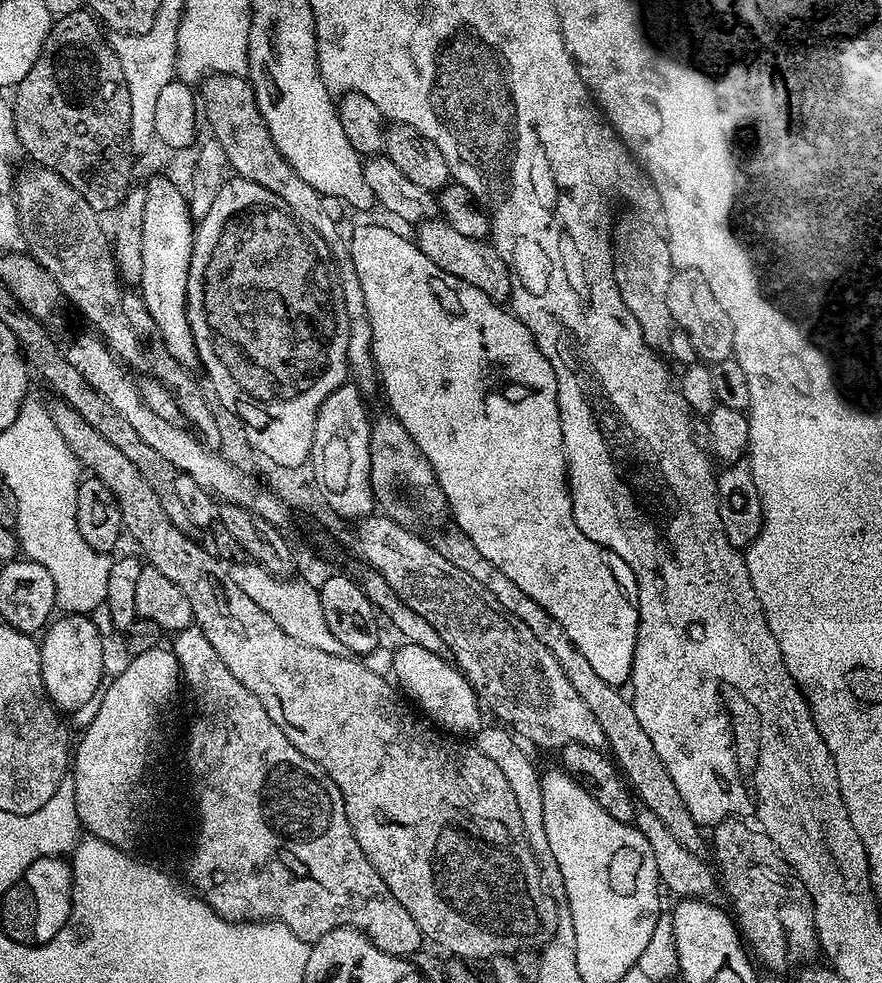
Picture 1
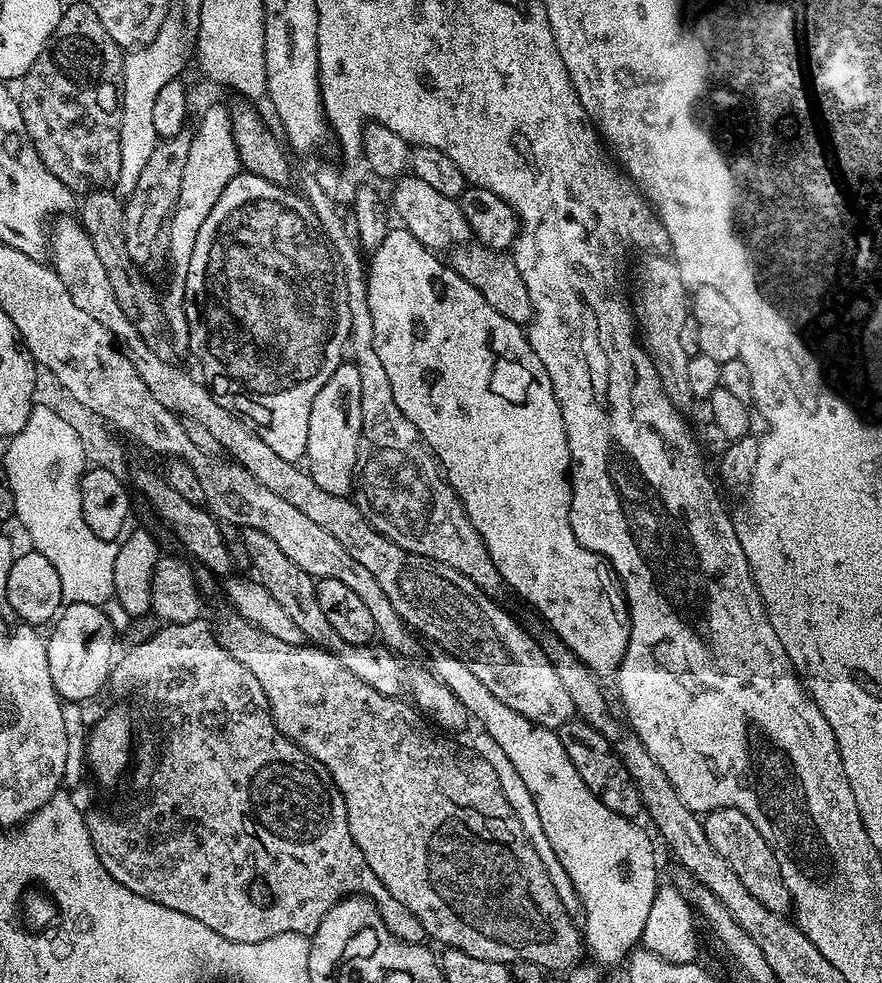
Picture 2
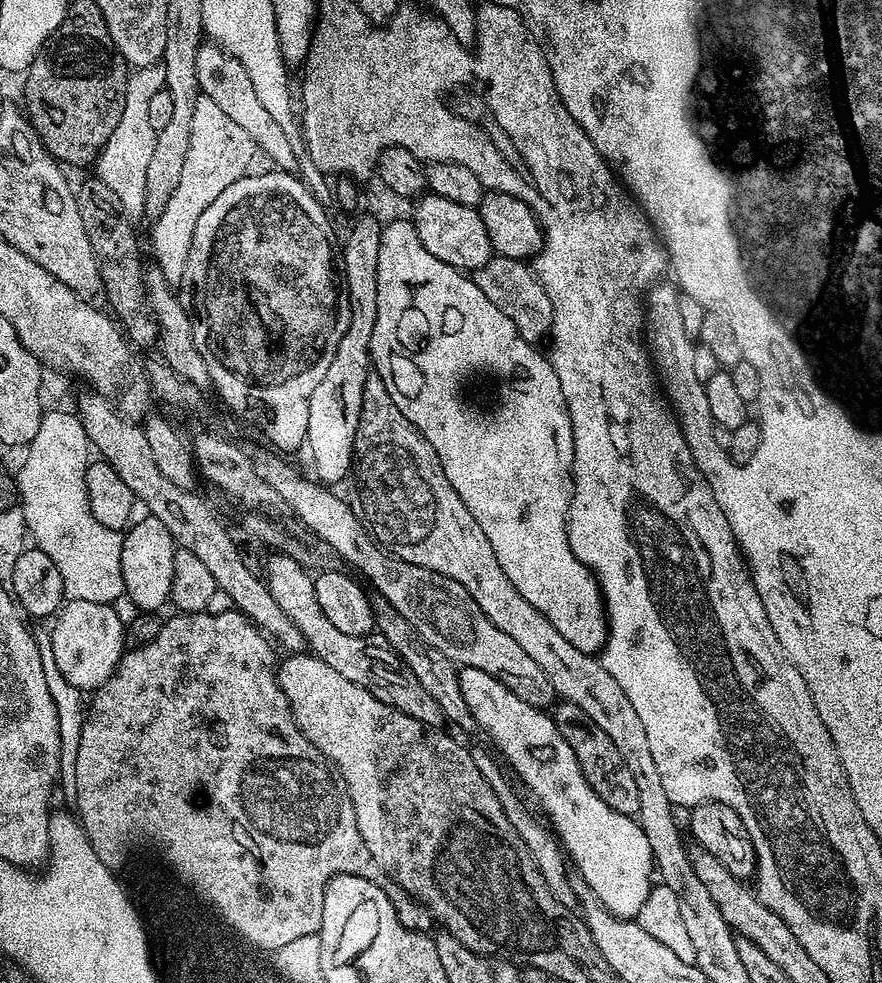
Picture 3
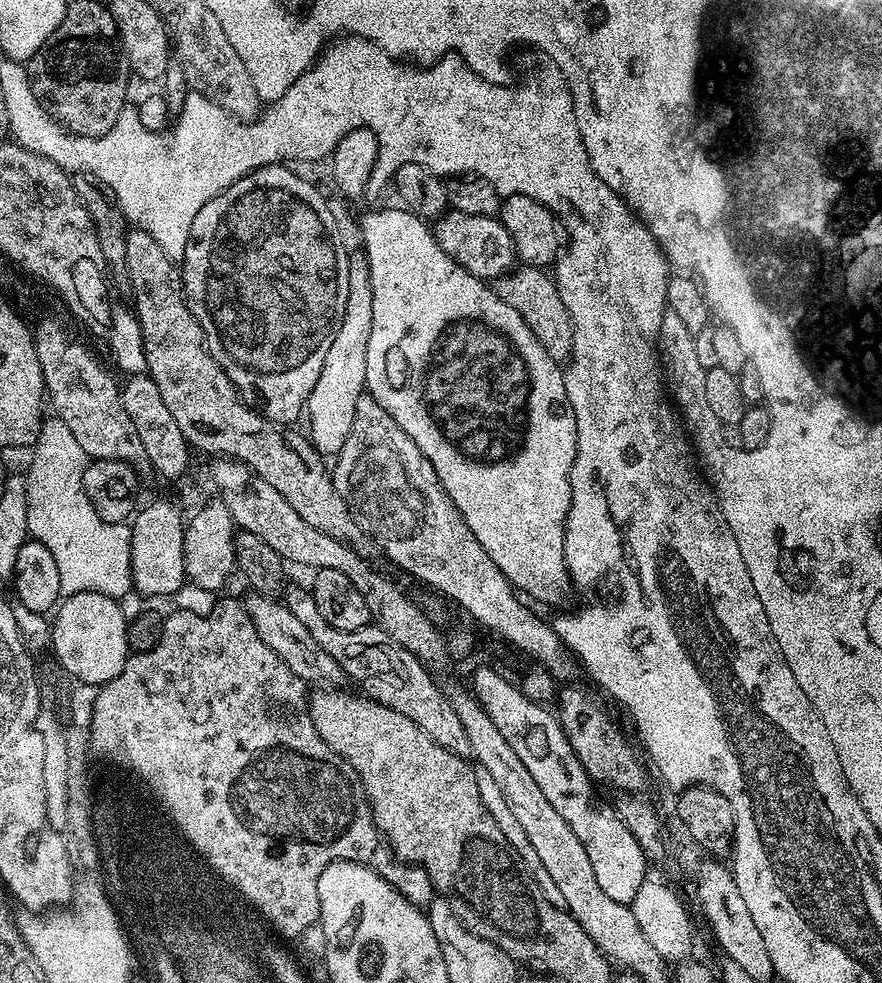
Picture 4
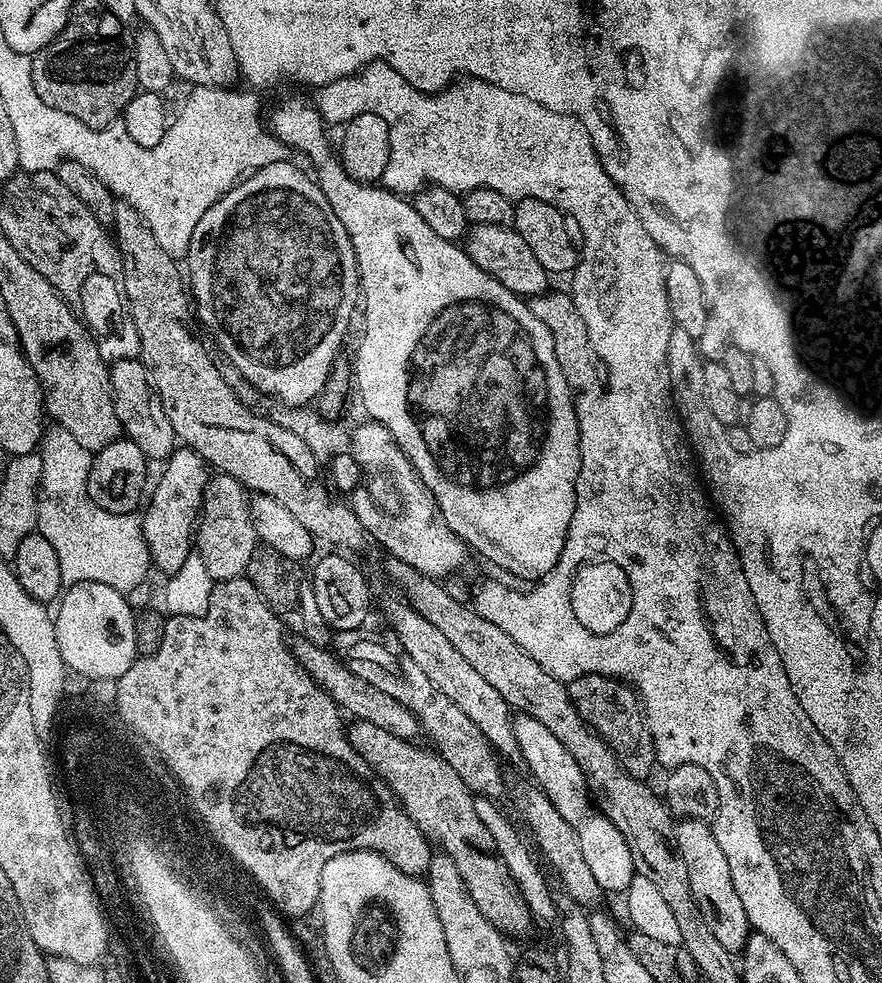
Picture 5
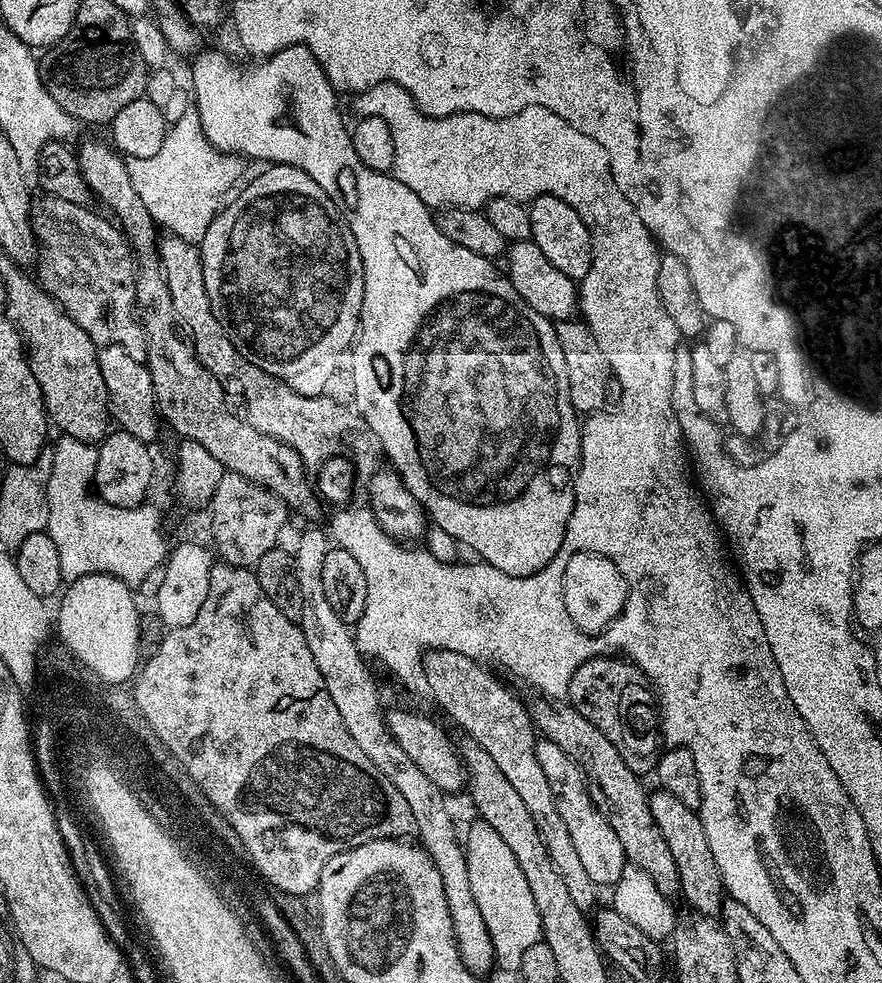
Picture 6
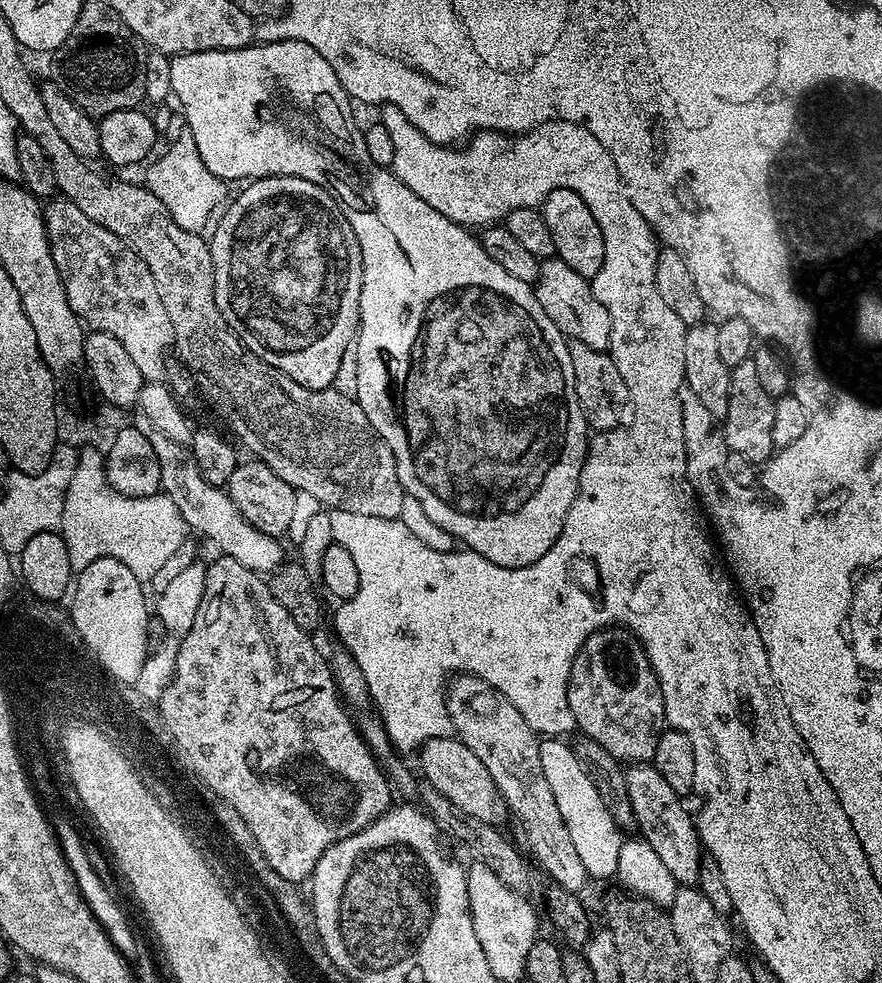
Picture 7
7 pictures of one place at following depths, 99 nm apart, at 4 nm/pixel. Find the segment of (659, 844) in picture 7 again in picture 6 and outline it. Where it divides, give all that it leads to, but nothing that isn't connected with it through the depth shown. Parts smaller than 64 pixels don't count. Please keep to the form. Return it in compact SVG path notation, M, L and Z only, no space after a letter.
M663 790L653 791L648 797L650 814L654 814L654 822L658 822L658 830L662 830L662 838L666 838L666 846L670 846L670 855L674 858L674 866L678 866L681 897L688 899L693 913L709 918L719 917L726 893L724 879L720 876L718 862L714 862L714 853L710 851L710 842L706 842L706 830L702 830L699 811L686 802L674 798L674 794Z

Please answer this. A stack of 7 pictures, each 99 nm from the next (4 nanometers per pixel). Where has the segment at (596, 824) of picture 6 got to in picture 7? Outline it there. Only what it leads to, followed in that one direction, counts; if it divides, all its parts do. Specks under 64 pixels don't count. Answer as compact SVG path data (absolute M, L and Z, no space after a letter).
M544 738L540 741L542 770L546 770L546 782L550 782L550 790L554 794L554 802L558 802L562 822L566 822L566 830L574 841L578 859L582 861L582 866L586 866L589 877L593 881L612 880L618 870L622 829L614 822L610 810L606 810L606 802L602 802L598 786L594 786L591 774L576 756L575 747L571 743L563 744L560 740L563 739Z

